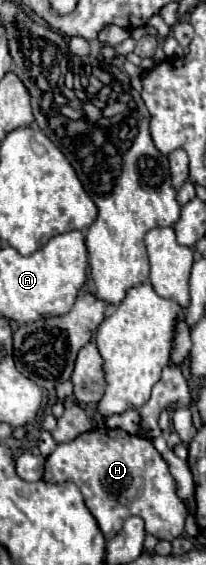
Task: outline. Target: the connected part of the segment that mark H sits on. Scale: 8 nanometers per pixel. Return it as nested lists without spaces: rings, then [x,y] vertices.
[[[121,428],[91,430],[67,444],[59,444],[45,462],[43,480],[55,484],[77,484],[89,512],[95,516],[107,540],[111,540],[121,530],[125,520],[132,515],[141,516],[147,532],[153,536],[161,536],[159,540],[175,540],[183,534],[183,522],[187,518],[187,512],[175,492],[175,480],[169,472],[169,466],[155,450],[151,440],[129,434]]]

